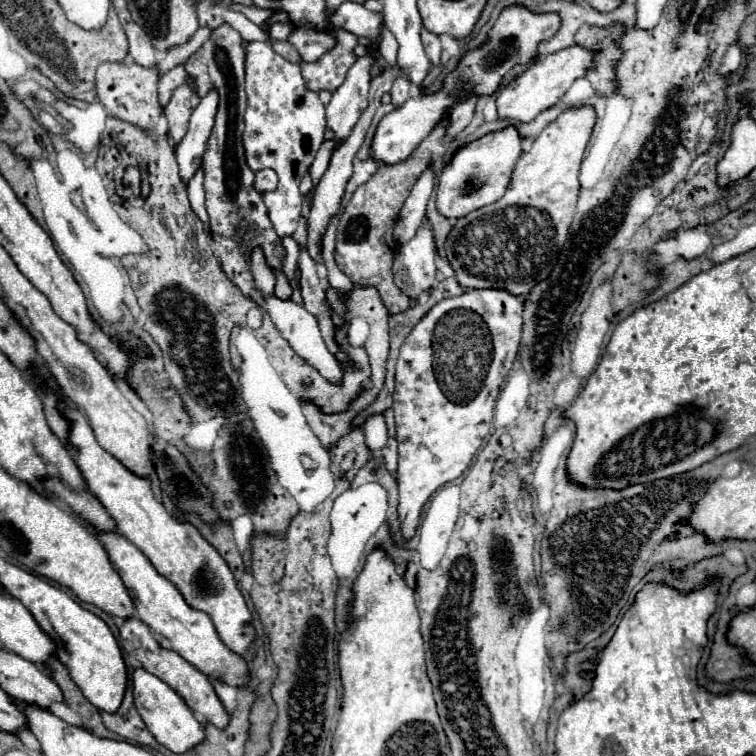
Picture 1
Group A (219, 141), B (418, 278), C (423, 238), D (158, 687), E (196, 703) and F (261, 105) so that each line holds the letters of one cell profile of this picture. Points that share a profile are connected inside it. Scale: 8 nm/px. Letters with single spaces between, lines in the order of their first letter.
A
B C
D
E
F

